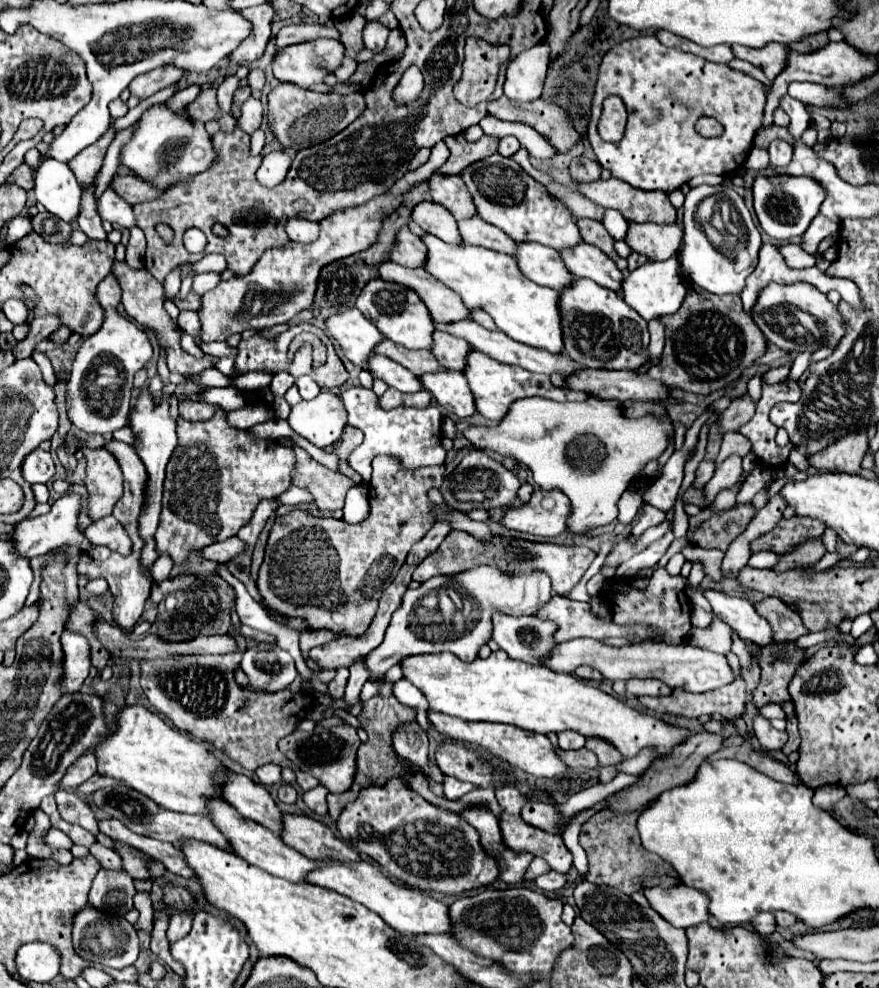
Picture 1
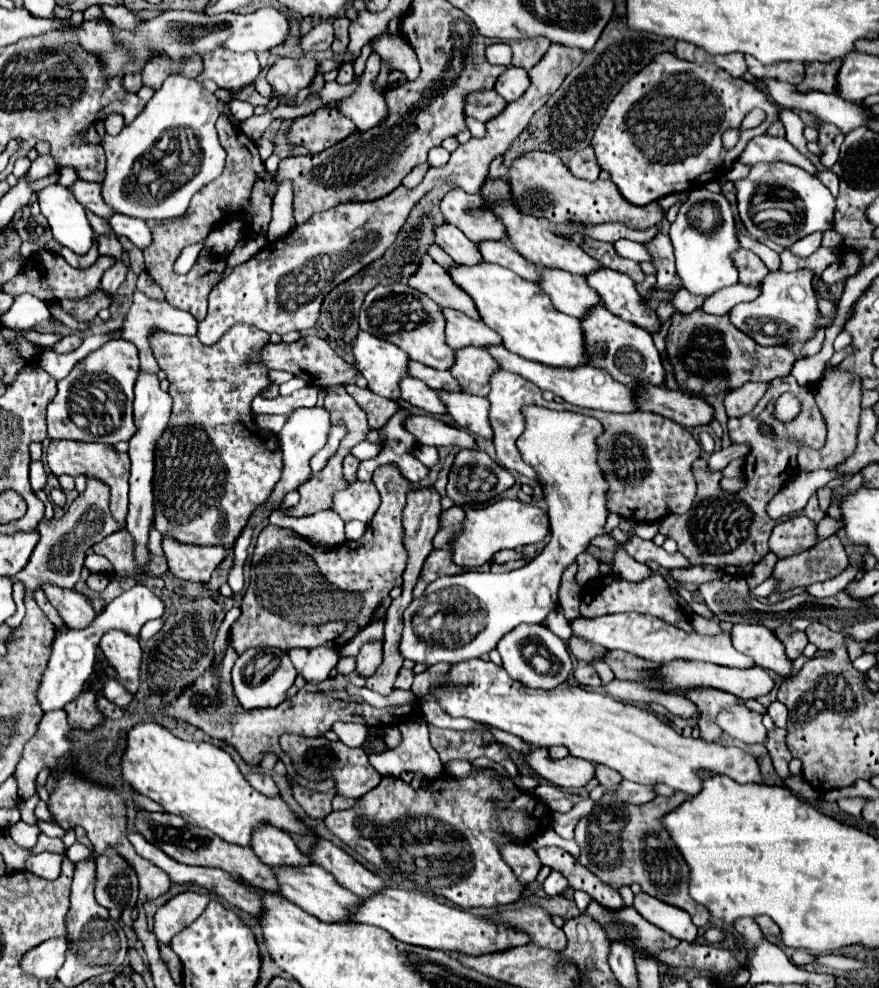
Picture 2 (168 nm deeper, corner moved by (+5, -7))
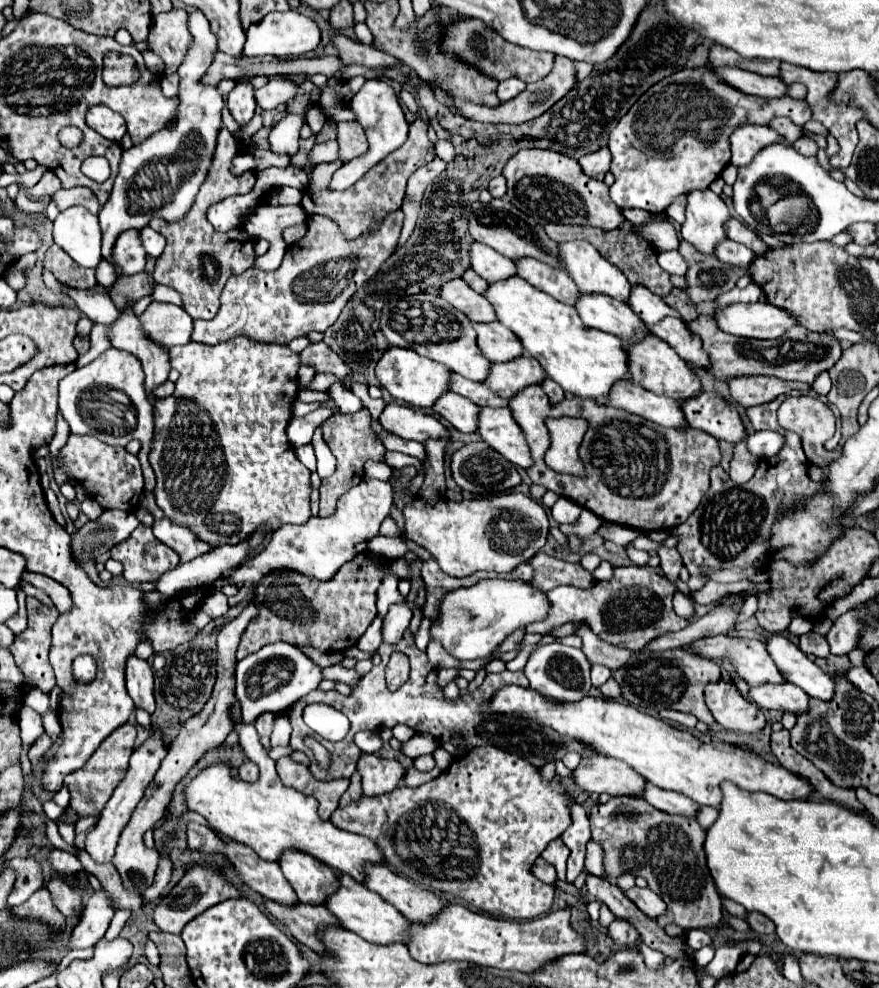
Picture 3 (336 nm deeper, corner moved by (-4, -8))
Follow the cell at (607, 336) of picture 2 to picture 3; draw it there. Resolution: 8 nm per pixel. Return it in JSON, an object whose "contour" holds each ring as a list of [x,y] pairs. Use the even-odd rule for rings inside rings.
{"contour":[[[655,335],[645,337],[641,345],[627,345],[627,353],[629,353],[631,379],[643,385],[645,389],[649,389],[651,393],[675,397],[677,401],[685,401],[701,393],[701,379],[689,369],[689,365],[665,341],[657,339]]]}

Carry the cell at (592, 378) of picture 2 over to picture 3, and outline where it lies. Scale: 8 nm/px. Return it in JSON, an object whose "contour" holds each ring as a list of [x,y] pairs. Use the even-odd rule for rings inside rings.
{"contour":[[[623,381],[621,385],[617,385],[617,389],[613,389],[613,397],[603,403],[613,405],[617,409],[629,409],[629,413],[645,417],[657,425],[673,429],[687,427],[685,415],[681,411],[681,401],[655,395],[631,381]]]}

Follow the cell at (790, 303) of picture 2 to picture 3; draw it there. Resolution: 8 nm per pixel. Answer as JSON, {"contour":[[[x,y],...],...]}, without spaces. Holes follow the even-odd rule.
{"contour":[[[735,303],[715,307],[713,319],[717,327],[729,335],[751,339],[777,339],[797,321],[769,303]]]}

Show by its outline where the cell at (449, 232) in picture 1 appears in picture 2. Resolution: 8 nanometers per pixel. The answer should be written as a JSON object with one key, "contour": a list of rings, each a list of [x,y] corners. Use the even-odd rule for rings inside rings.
{"contour":[[[448,222],[434,228],[434,240],[456,264],[482,262],[478,246],[472,240],[468,240],[456,226]]]}

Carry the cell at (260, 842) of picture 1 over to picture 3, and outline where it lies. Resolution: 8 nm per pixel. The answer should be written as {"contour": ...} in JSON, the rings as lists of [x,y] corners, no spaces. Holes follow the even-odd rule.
{"contour":[[[341,877],[341,889],[335,893],[335,897],[329,897],[325,907],[331,909],[331,913],[345,925],[345,929],[357,933],[365,941],[371,941],[375,945],[393,945],[393,943],[409,943],[409,925],[407,921],[393,905],[389,905],[381,895],[373,893],[365,885],[355,883],[351,877]]]}

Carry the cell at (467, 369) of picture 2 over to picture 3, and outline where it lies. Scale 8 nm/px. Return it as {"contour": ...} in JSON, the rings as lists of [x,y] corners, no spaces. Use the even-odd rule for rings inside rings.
{"contour":[[[525,355],[509,363],[493,363],[493,369],[489,371],[489,381],[485,381],[485,385],[501,393],[501,397],[511,399],[525,387],[541,385],[545,379],[547,379],[547,373],[539,365],[539,361]]]}

